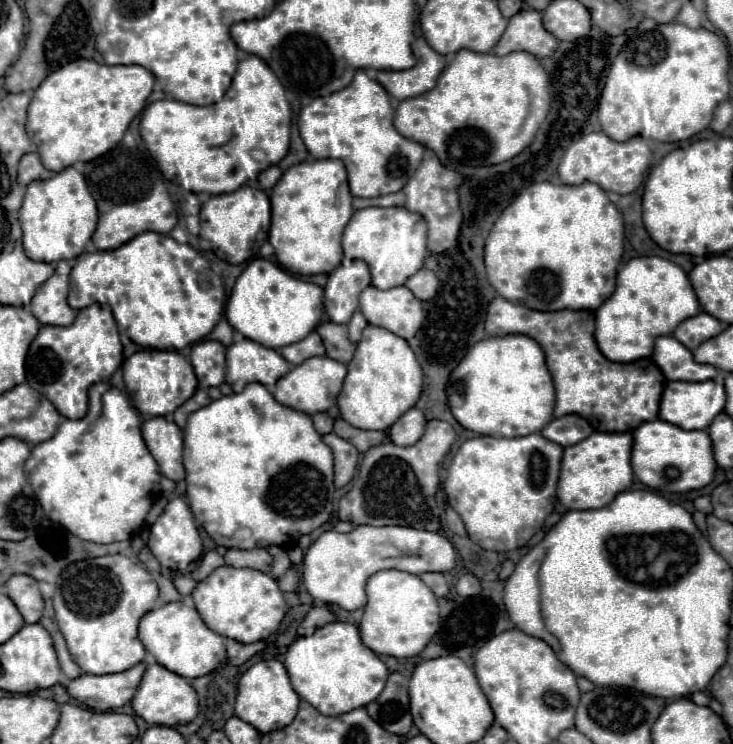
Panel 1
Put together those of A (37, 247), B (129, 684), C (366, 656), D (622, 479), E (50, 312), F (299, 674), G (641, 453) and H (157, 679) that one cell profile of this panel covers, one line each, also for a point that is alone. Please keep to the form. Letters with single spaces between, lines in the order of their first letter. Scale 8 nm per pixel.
A
B
C F
D
E
G
H

